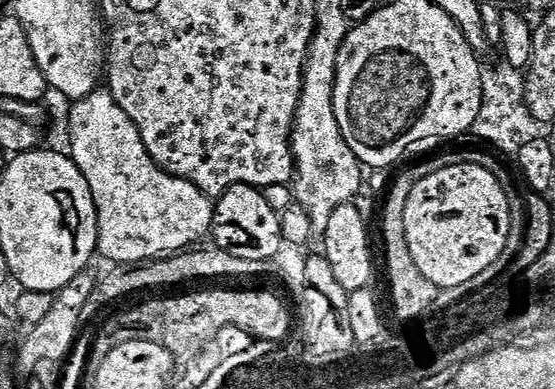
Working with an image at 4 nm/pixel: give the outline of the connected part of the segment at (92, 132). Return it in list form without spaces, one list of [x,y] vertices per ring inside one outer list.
[[[96,88],[89,92],[89,96],[74,99],[72,106],[75,107],[67,118],[67,126],[71,129],[69,157],[77,164],[77,168],[81,168],[81,176],[85,176],[89,192],[93,192],[99,225],[100,255],[104,254],[111,264],[146,264],[170,256],[186,246],[202,243],[210,235],[215,211],[212,199],[191,182],[165,172],[151,159],[141,140],[141,132],[137,132],[133,120],[125,116],[125,108],[117,104],[110,89]]]

